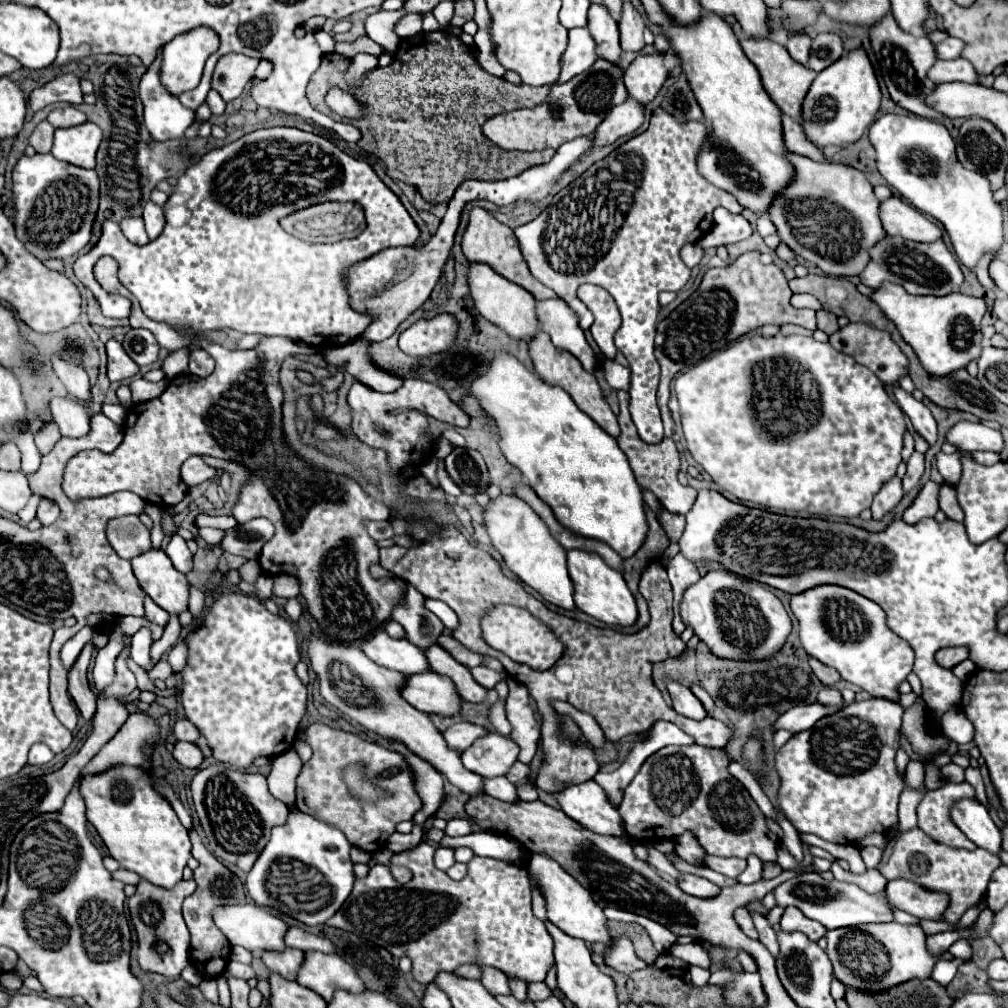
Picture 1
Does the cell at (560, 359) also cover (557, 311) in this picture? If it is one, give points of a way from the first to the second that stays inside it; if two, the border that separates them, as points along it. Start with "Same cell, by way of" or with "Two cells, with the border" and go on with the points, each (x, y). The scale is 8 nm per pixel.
Two cells, with the border (540, 329), (550, 336), (552, 343), (557, 348), (570, 352), (581, 362), (587, 372), (594, 373)

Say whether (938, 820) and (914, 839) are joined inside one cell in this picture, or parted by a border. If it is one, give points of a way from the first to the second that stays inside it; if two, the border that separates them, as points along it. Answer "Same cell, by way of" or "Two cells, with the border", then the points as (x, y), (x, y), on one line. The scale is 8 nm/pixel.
Two cells, with the border (917, 827), (921, 828), (935, 842), (946, 844), (953, 848), (975, 850), (978, 847)

